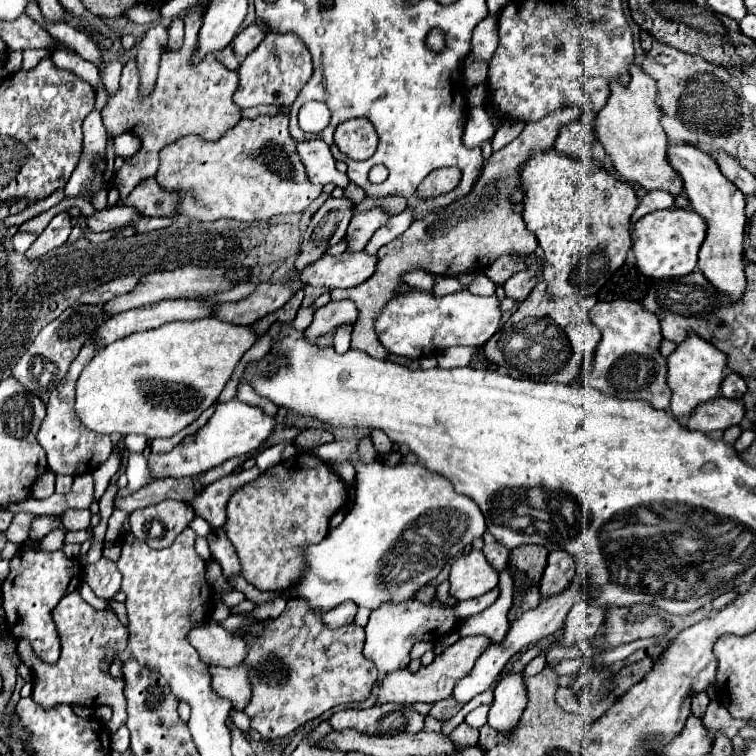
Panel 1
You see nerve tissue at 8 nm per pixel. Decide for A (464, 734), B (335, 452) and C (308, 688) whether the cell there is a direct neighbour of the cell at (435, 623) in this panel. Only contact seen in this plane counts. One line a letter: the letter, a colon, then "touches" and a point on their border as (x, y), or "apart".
A: apart
B: touches (393, 603)
C: touches (367, 657)

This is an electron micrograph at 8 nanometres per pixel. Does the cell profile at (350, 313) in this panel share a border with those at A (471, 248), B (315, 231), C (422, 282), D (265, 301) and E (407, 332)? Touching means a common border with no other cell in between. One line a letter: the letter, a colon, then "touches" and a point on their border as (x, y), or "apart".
A: touches (353, 302)
B: apart
C: apart
D: apart
E: apart

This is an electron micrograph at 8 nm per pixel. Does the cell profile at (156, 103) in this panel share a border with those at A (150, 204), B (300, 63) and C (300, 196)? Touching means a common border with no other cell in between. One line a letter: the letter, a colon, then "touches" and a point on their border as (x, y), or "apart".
A: touches (135, 186)
B: touches (235, 91)
C: touches (192, 134)

